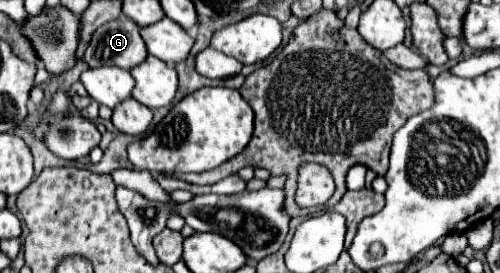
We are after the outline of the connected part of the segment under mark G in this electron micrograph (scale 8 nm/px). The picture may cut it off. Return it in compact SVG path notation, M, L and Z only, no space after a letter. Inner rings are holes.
M120 17L100 25L94 31L84 51L84 61L90 67L116 65L122 69L132 69L140 65L146 55L148 51L140 37L140 27L132 19Z

